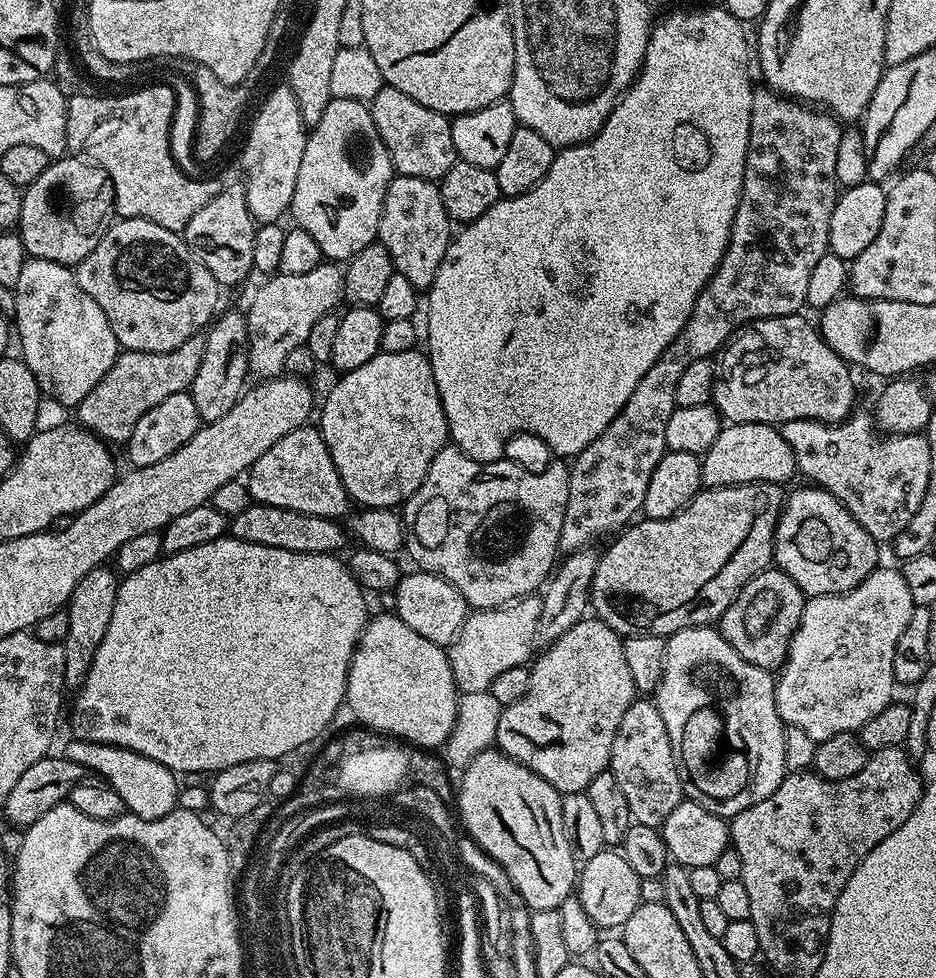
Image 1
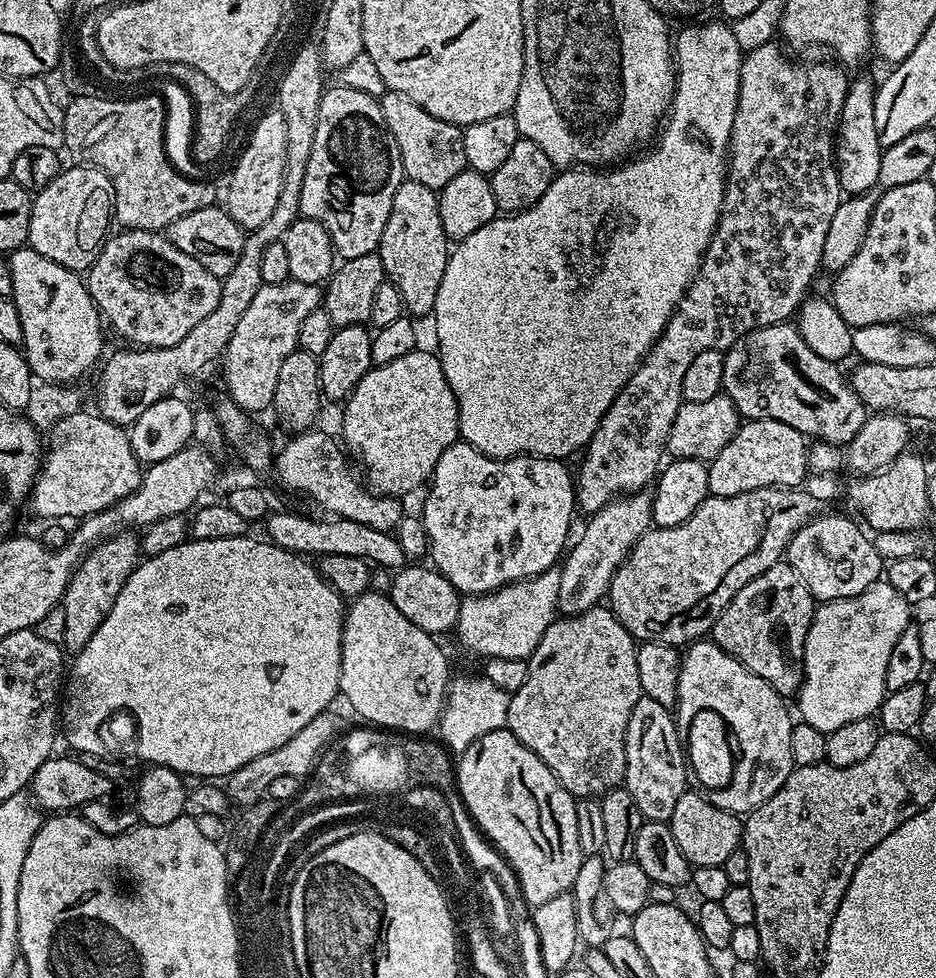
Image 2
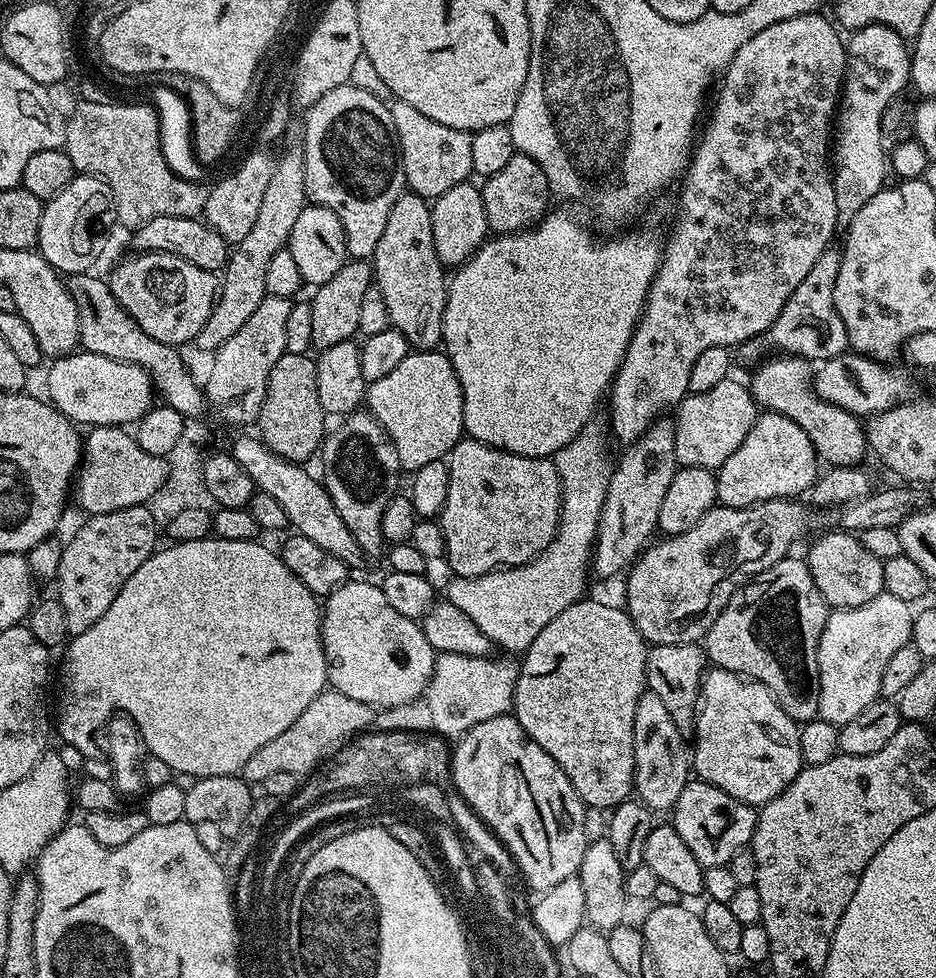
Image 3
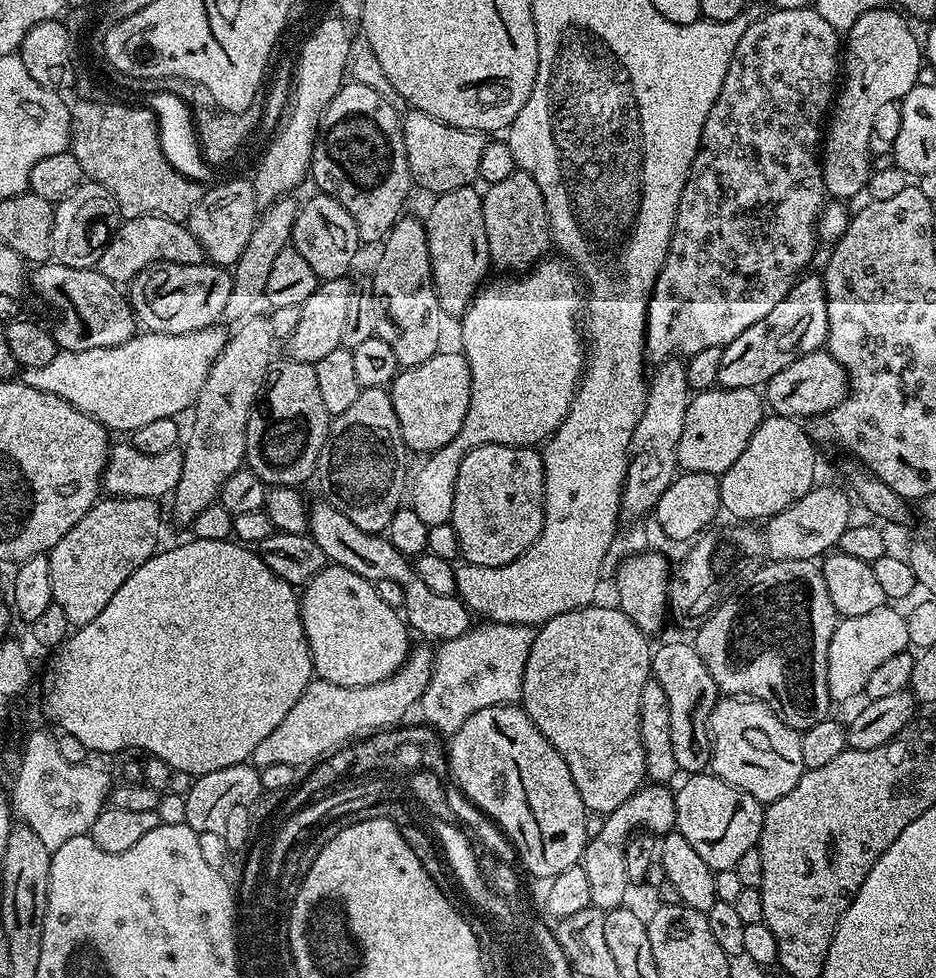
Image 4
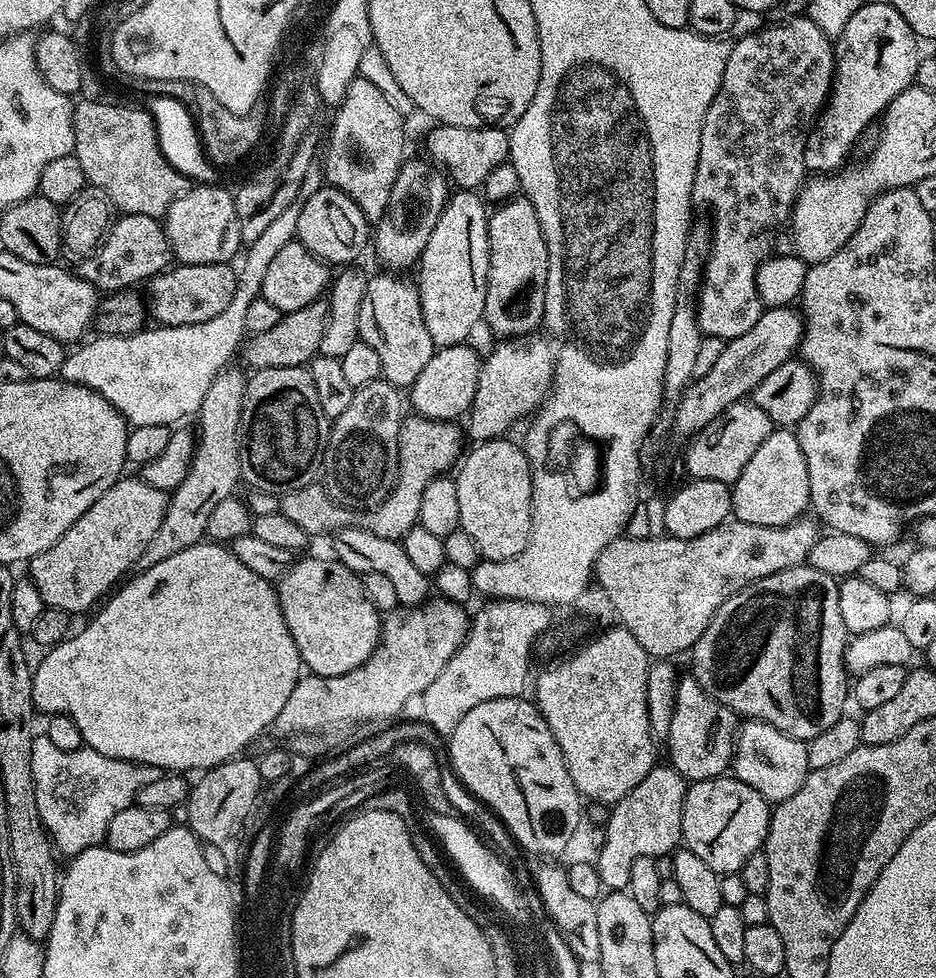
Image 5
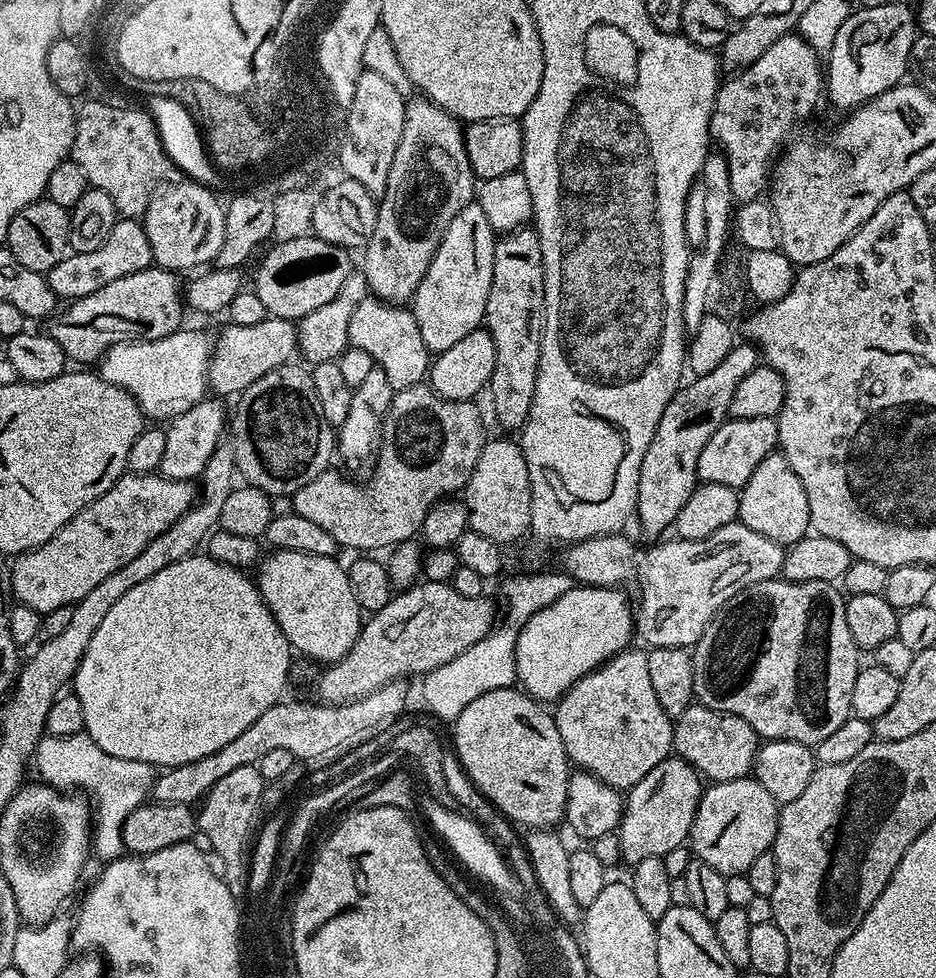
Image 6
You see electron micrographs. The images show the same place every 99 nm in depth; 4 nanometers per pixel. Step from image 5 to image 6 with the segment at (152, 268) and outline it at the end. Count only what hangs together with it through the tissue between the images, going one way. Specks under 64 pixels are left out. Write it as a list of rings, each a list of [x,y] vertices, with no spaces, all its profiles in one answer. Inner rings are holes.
[[[136,218],[117,219],[114,230],[110,230],[110,238],[98,250],[85,252],[69,251],[67,256],[47,272],[46,279],[50,290],[64,302],[78,298],[86,298],[86,294],[94,294],[94,290],[102,290],[102,286],[114,282],[118,278],[126,278],[126,274],[134,274],[138,270],[153,267],[150,238],[146,238],[143,223]]]

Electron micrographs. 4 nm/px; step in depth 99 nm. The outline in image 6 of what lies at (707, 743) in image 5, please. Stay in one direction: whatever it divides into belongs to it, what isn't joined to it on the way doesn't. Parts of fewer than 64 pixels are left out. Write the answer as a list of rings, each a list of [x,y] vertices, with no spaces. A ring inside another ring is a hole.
[[[693,702],[682,715],[675,717],[672,726],[672,752],[685,760],[691,768],[696,769],[705,781],[721,784],[731,780],[745,779],[753,771],[756,762],[758,737],[750,722],[742,722],[734,714],[710,710],[706,705]]]

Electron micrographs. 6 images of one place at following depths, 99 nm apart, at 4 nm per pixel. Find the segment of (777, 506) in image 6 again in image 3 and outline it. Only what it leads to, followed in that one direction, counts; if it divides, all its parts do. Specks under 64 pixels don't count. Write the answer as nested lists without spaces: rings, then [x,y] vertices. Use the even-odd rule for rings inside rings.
[[[761,411],[754,426],[750,426],[750,434],[746,434],[742,446],[738,446],[738,450],[734,450],[734,454],[730,454],[730,458],[726,458],[726,462],[715,469],[717,501],[726,508],[745,508],[767,500],[803,497],[803,492],[805,495],[817,483],[816,466],[818,459],[815,446],[810,442],[806,430],[798,426],[798,422],[790,422],[790,418],[777,412]]]

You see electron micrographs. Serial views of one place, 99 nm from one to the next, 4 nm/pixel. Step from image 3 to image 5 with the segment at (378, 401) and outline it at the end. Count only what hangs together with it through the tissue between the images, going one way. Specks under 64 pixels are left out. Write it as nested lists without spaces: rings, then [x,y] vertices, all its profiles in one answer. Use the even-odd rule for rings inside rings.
[[[468,342],[455,344],[449,348],[437,348],[432,353],[430,362],[426,362],[422,374],[418,374],[418,378],[410,386],[411,411],[415,415],[425,416],[431,420],[455,421],[471,409],[474,394],[478,390],[482,356],[481,353],[476,353],[470,345],[471,343]]]

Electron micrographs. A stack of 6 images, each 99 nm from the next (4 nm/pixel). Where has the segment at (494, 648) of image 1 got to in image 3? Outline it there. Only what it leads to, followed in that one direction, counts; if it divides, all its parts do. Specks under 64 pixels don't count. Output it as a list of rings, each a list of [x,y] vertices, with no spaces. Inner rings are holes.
[[[596,422],[589,423],[588,427],[582,429],[570,443],[556,452],[554,463],[560,479],[560,524],[546,550],[542,550],[528,563],[513,568],[499,568],[496,572],[474,578],[452,576],[449,579],[446,599],[454,606],[458,606],[462,614],[467,614],[470,622],[474,622],[474,626],[478,626],[478,630],[482,630],[482,634],[486,634],[486,638],[490,638],[497,649],[506,648],[510,654],[527,652],[534,638],[542,634],[543,628],[548,623],[558,618],[558,614],[562,614],[566,606],[575,604],[585,595],[584,583],[587,582],[588,576],[590,577],[592,547],[596,544],[598,522],[602,506],[606,502],[606,490],[610,486],[614,467],[613,457],[608,457],[608,444],[604,441],[605,429],[601,428]]]

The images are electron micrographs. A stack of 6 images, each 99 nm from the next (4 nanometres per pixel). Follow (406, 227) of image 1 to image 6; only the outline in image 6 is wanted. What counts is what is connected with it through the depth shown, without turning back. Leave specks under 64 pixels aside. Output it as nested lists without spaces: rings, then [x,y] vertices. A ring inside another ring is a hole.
[[[371,294],[354,310],[350,344],[366,350],[379,367],[390,370],[393,385],[400,388],[421,383],[430,368],[430,353],[426,342],[422,342],[422,333],[412,311],[404,306],[386,304]]]

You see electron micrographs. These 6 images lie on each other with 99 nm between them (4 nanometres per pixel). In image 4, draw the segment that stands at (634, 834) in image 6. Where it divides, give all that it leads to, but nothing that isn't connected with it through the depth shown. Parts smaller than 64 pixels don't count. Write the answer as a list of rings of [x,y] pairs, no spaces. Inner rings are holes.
[[[645,783],[618,810],[607,813],[598,836],[589,839],[584,848],[582,863],[586,878],[590,878],[590,898],[592,907],[601,910],[619,908],[625,903],[624,895],[630,891],[626,874],[626,854],[624,848],[637,830],[648,834],[667,834],[676,827],[676,797],[671,787],[663,784]]]

